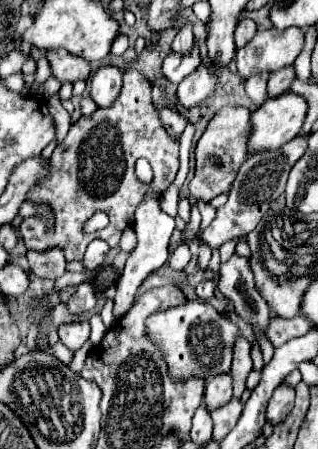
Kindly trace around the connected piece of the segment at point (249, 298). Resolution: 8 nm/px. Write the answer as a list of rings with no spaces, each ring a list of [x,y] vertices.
[[[233,255],[229,261],[221,263],[221,269],[219,269],[219,291],[233,301],[235,305],[235,313],[247,321],[253,329],[253,335],[255,335],[255,341],[251,343],[251,359],[253,359],[253,369],[263,369],[263,357],[261,357],[261,347],[259,347],[259,339],[257,339],[257,333],[261,333],[263,337],[267,337],[267,327],[269,327],[269,321],[271,321],[271,309],[269,309],[269,303],[261,297],[261,293],[257,291],[255,287],[255,279],[251,275],[251,267],[249,267],[249,259],[247,257],[237,257]]]

